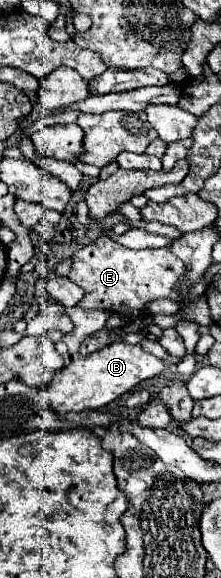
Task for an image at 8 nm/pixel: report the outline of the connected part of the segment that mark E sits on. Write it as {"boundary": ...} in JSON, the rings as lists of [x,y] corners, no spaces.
{"boundary":[[[100,235],[92,245],[82,247],[78,253],[72,255],[72,269],[68,273],[68,279],[72,283],[76,283],[78,287],[84,289],[84,299],[78,303],[78,307],[82,309],[102,309],[102,311],[110,311],[110,313],[118,313],[126,319],[136,319],[148,301],[152,299],[176,299],[174,287],[176,283],[184,277],[184,265],[182,261],[178,261],[178,257],[172,255],[170,249],[128,249],[120,243],[116,243],[114,239],[110,239],[108,235]]]}

